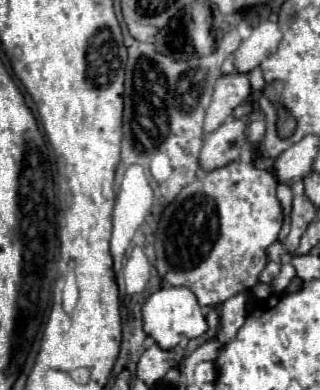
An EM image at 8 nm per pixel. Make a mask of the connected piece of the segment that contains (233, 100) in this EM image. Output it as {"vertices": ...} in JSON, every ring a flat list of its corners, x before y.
{"vertices":[[227,73,221,75,215,83,211,105,205,115,205,133,217,129,227,117,231,117,233,109,245,103,245,99,251,95,249,87,249,75,247,73]]}

